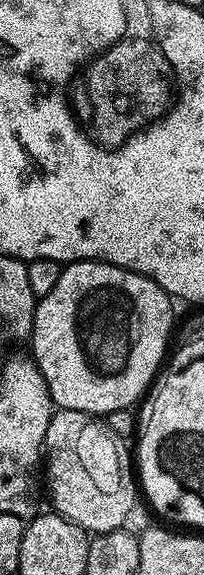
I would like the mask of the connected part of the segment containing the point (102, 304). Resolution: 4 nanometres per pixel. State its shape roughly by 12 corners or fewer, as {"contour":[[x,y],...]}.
{"contour":[[64,264],[30,356],[52,406],[132,408],[168,356],[171,294]]}

